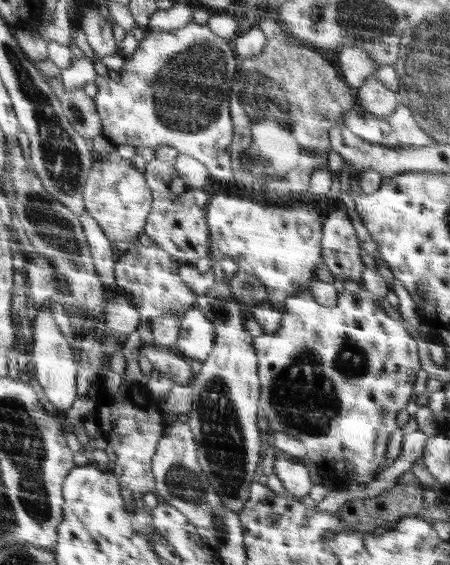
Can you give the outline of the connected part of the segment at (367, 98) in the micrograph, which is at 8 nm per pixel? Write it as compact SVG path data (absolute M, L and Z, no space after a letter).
M370 76L356 91L360 100L359 107L375 116L389 116L398 105L398 94L374 76Z

